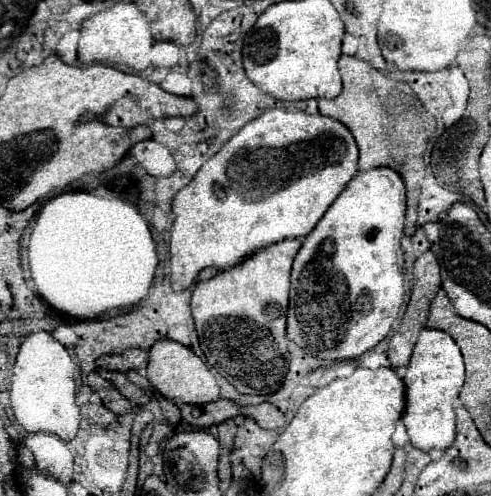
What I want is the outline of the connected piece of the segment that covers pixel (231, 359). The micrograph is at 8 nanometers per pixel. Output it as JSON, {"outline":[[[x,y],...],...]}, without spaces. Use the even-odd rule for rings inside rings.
{"outline":[[[285,237],[253,255],[245,255],[233,263],[233,267],[221,269],[217,275],[205,281],[197,281],[191,299],[191,311],[199,333],[201,353],[207,363],[229,381],[239,393],[251,395],[273,395],[283,389],[285,375],[289,371],[289,351],[287,351],[287,293],[289,293],[289,271],[297,249],[301,247],[299,237]]]}

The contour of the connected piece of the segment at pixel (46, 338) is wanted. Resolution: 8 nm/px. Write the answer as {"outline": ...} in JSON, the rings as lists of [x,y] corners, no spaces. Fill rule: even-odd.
{"outline":[[[35,331],[21,345],[11,377],[11,409],[19,425],[27,431],[49,431],[71,441],[79,429],[79,409],[75,405],[73,359],[65,345],[51,333]]]}

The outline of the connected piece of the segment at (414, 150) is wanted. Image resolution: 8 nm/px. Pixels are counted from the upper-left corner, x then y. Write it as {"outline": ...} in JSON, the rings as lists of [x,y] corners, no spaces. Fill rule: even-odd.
{"outline":[[[343,55],[339,59],[339,71],[343,77],[343,91],[333,99],[319,99],[319,111],[343,121],[351,129],[361,149],[359,169],[367,169],[371,165],[389,165],[403,175],[409,195],[405,233],[411,235],[417,227],[419,187],[425,171],[421,157],[425,153],[427,137],[435,129],[435,117],[423,107],[409,83],[395,81],[357,57]]]}

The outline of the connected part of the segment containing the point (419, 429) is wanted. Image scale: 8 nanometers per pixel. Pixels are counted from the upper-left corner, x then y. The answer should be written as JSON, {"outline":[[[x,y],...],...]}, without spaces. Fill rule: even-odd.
{"outline":[[[425,329],[415,343],[411,363],[405,371],[405,413],[403,423],[409,433],[409,441],[419,451],[441,449],[445,451],[453,443],[455,435],[455,407],[465,381],[463,357],[457,343],[443,331]]]}

